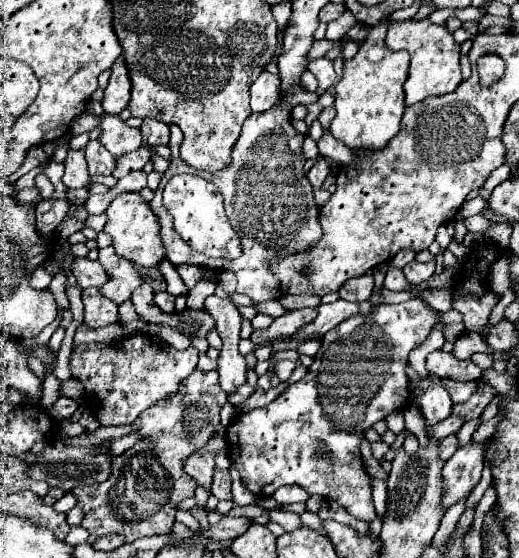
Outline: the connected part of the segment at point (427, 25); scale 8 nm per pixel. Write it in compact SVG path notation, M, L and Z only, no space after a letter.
M404 20L396 22L386 34L386 46L390 50L408 50L410 52L410 68L408 78L404 82L406 106L422 102L430 96L450 94L462 82L460 74L460 44L454 42L452 34L446 26L432 24L430 20Z

